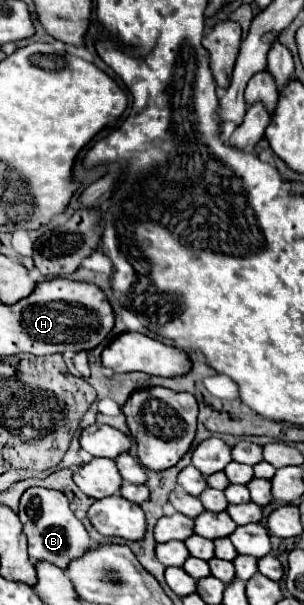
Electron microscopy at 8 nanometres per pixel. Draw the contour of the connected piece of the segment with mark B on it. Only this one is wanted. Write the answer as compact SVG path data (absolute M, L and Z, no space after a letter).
M29 488L19 502L19 520L29 538L29 556L33 562L51 562L57 568L67 568L69 560L81 556L91 548L91 538L79 518L69 508L69 500L63 492L47 488Z

